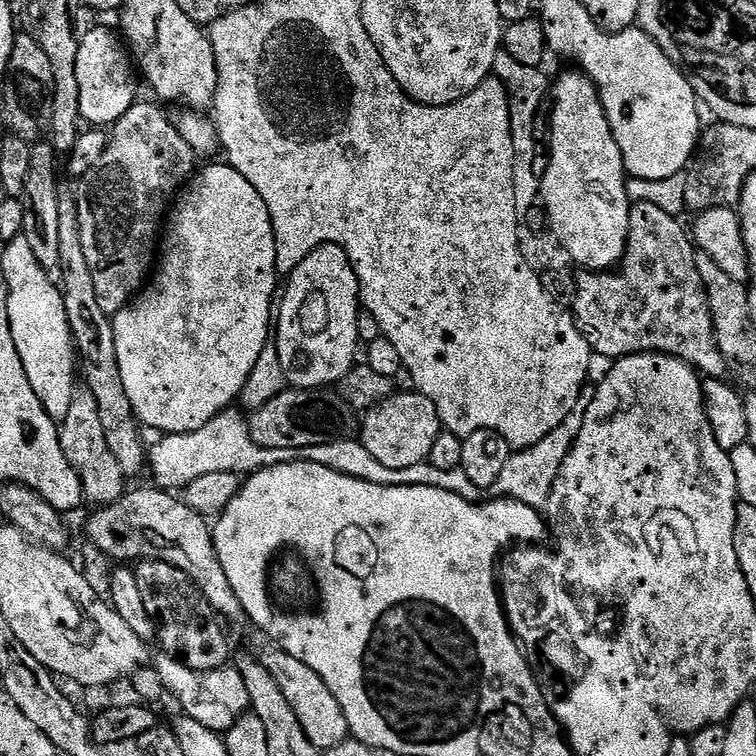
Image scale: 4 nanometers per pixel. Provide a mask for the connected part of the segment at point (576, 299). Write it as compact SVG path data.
M650 202L631 205L628 245L624 259L615 270L607 272L581 271L575 277L576 290L571 297L570 311L576 318L580 332L590 342L593 352L613 358L633 356L643 352L661 352L678 358L696 369L704 378L724 378L729 375L730 365L724 359L714 334L714 322L708 305L708 295L698 274L697 249L689 233L677 217L666 214Z

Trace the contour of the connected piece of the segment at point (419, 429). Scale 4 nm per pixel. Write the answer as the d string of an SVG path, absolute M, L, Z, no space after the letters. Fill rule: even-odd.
M415 390L397 391L378 406L363 413L358 439L366 446L366 450L370 450L370 454L374 454L374 458L378 458L382 466L407 472L410 466L427 461L430 449L434 446L434 438L438 438L441 430L438 410L434 410L434 402L430 402L430 398Z

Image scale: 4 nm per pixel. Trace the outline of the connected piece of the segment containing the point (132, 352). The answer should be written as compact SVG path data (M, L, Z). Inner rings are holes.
M221 162L221 164L208 164L203 168L204 165L184 185L167 213L166 223L162 228L162 243L158 248L159 264L154 275L144 285L133 303L127 304L118 315L111 317L114 350L118 350L118 370L122 370L122 382L126 386L126 394L130 397L130 406L134 406L137 421L145 429L153 428L156 434L193 432L206 426L210 418L214 418L225 408L233 407L244 388L246 378L250 378L250 370L254 370L254 362L258 362L258 354L262 354L262 350L270 342L270 333L274 328L272 295L276 292L276 279L278 279L276 239L272 229L272 219L266 210L266 202L262 202L258 190L254 190L254 186L250 186L250 182L246 182L246 178L242 178L242 174L238 174L238 170L234 170L231 164Z

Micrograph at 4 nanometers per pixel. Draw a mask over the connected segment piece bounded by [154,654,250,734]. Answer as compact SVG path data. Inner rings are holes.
M167 654L161 657L160 661L155 661L154 667L162 678L167 695L173 696L180 703L179 711L194 718L194 722L202 722L202 726L223 734L234 726L239 716L249 711L246 682L242 682L242 674L235 666L225 666L213 672L195 672Z

